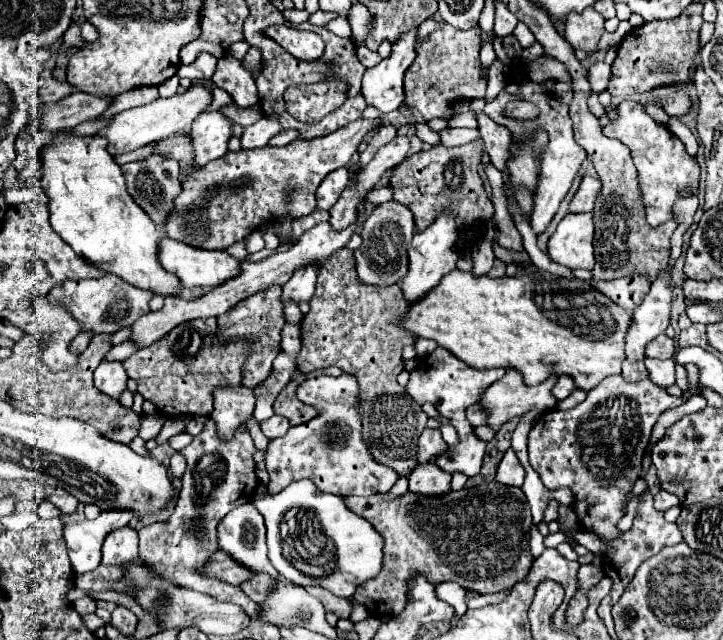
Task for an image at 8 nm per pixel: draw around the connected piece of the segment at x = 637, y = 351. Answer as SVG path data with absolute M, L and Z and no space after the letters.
M670 272L660 274L660 280L652 282L644 302L634 310L632 328L628 330L628 336L626 336L628 362L644 360L646 344L668 328L670 300L672 300L668 282L670 282Z

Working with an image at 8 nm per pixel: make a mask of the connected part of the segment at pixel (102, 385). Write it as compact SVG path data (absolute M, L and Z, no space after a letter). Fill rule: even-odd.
M102 360L100 366L94 370L94 384L104 394L118 400L120 392L126 388L128 376L124 370L124 364L118 360Z

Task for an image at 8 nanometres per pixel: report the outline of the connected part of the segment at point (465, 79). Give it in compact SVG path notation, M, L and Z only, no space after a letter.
M432 18L420 24L420 42L416 46L418 54L404 74L404 102L408 108L418 110L426 120L448 118L454 102L464 98L480 98L486 94L488 80L484 78L484 68L478 58L480 34L480 26L456 30L448 22L436 22Z

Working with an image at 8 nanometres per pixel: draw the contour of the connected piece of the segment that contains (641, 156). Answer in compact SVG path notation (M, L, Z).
M624 100L616 106L616 118L610 120L602 132L610 138L620 140L622 144L626 144L632 152L632 160L634 166L638 168L638 176L640 176L640 190L644 196L644 206L646 206L646 220L648 224L660 226L668 220L672 220L674 216L674 202L682 198L682 190L688 190L692 194L698 194L698 176L700 176L700 166L696 162L696 158L692 158L686 152L686 146L676 140L676 136L672 136L672 132L654 122L644 106L640 102L634 100Z

